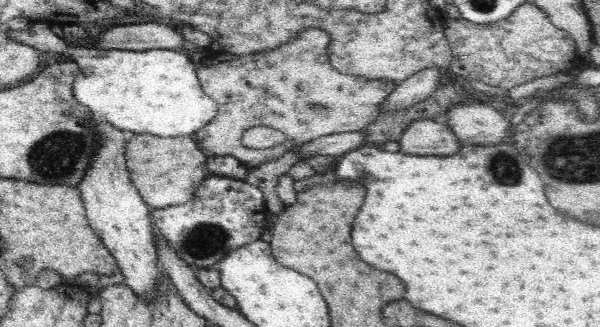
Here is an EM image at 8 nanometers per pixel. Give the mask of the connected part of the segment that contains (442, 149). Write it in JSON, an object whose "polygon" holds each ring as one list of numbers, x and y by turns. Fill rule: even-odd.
{"polygon":[[431,119,413,121,398,139,400,152,408,155,449,157,461,151,461,141,445,125]]}

